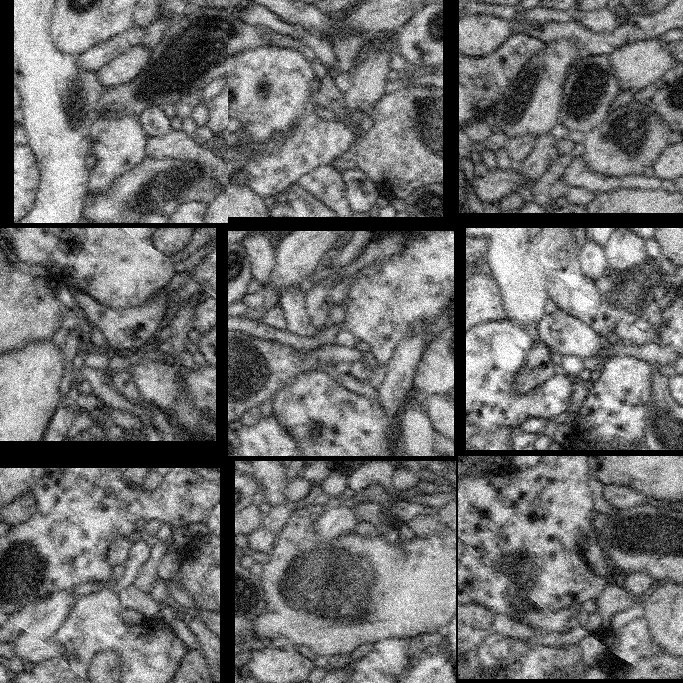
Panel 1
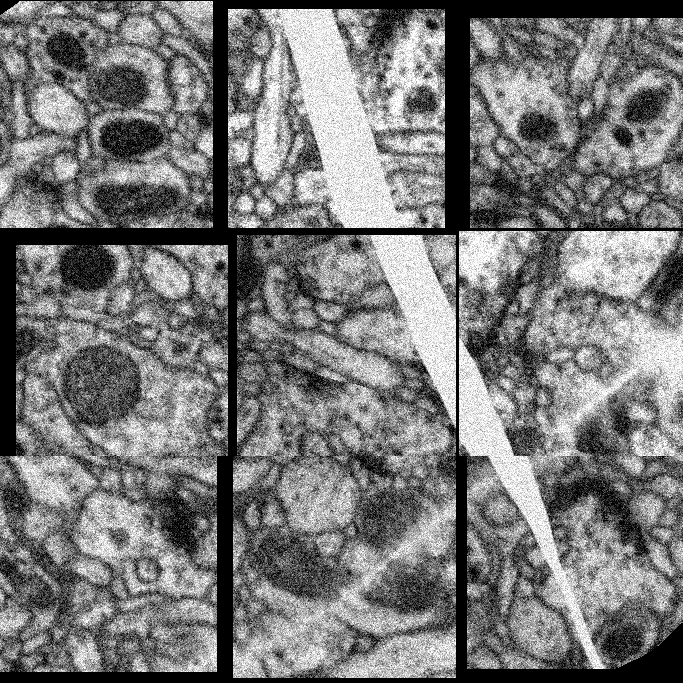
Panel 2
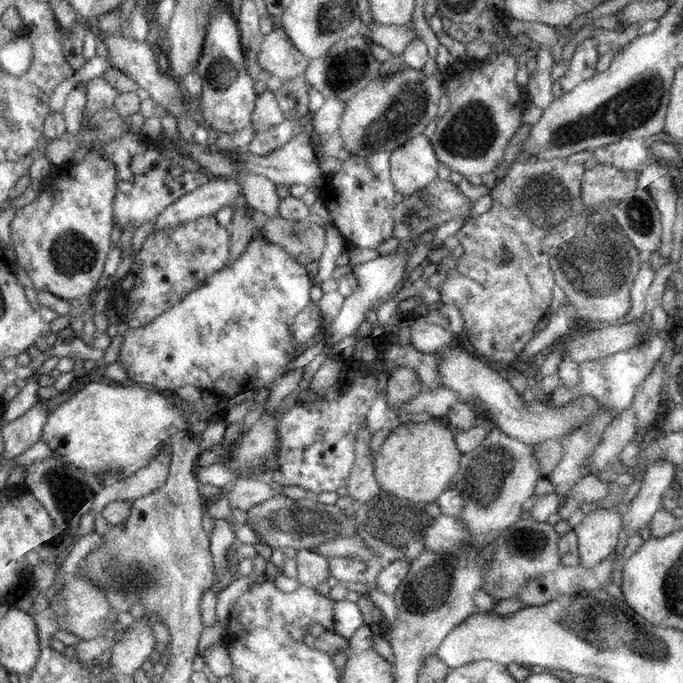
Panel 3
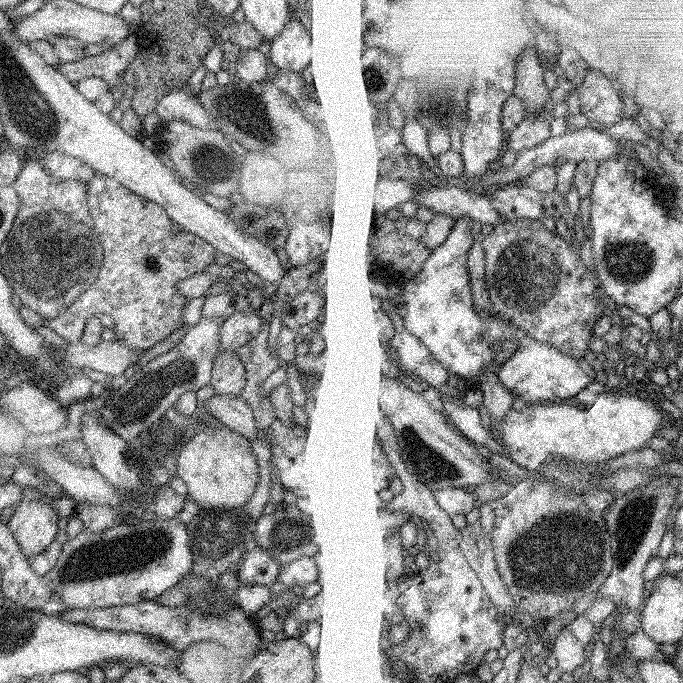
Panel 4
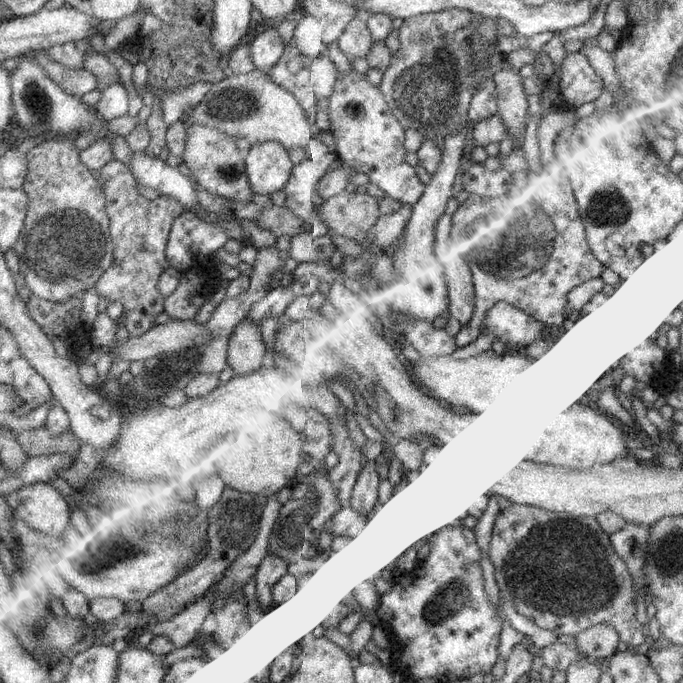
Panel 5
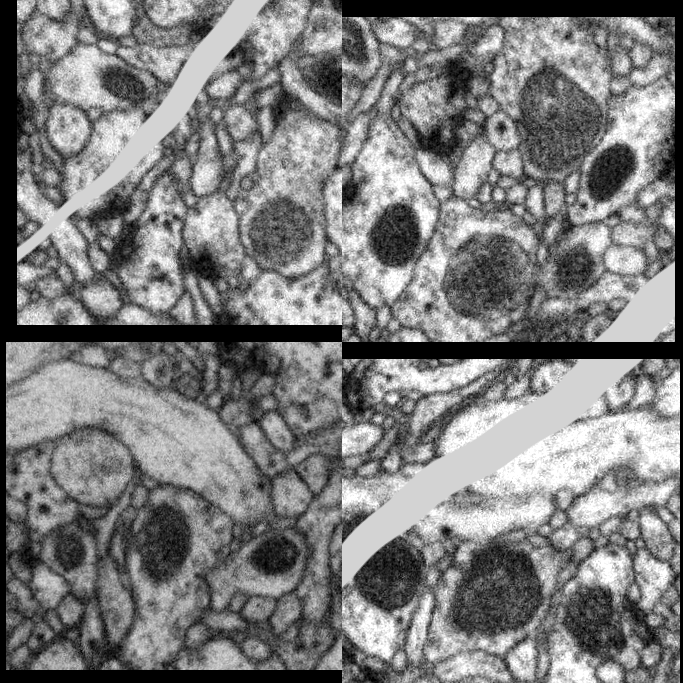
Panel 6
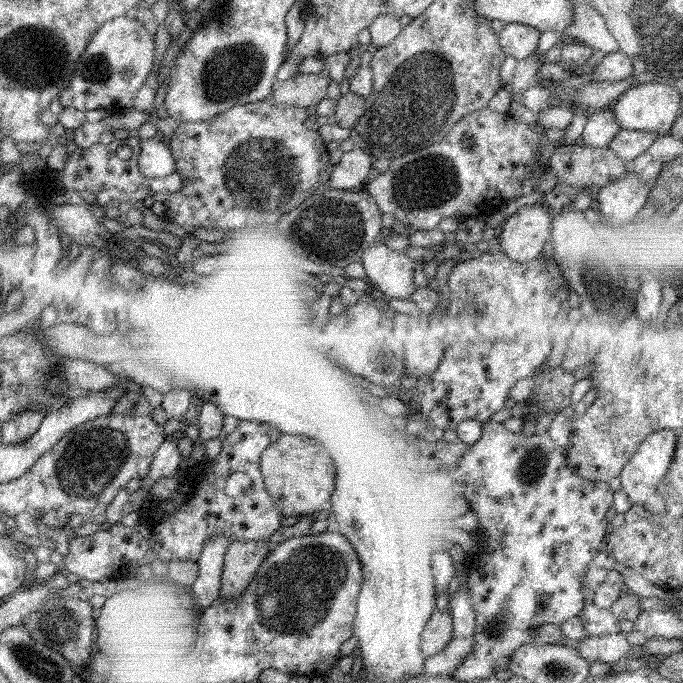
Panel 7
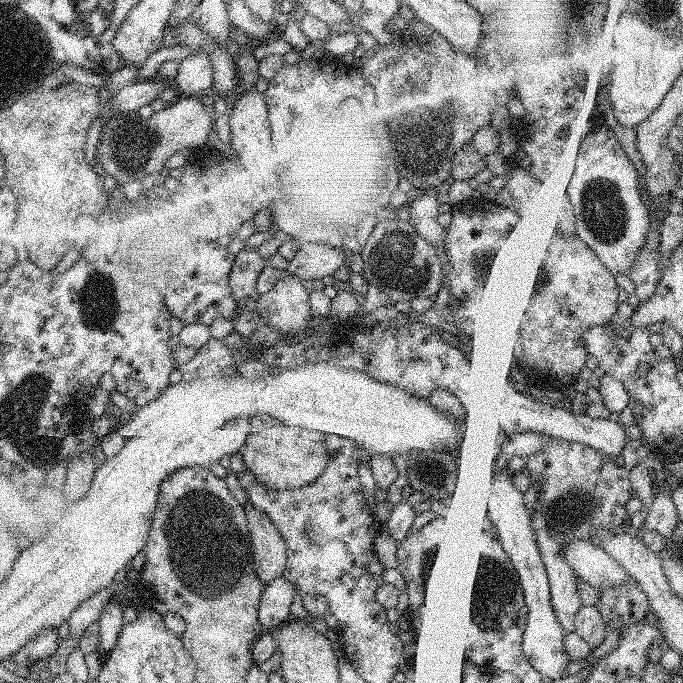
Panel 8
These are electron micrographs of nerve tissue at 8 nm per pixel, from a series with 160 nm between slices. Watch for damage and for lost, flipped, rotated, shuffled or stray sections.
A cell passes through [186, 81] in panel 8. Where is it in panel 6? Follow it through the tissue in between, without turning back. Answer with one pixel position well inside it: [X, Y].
[109, 7]

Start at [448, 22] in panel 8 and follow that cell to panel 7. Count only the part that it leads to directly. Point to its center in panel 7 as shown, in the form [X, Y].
[536, 2]

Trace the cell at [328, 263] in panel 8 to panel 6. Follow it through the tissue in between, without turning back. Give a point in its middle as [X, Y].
[623, 261]

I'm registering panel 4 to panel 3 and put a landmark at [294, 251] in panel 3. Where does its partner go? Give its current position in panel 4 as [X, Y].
[416, 267]

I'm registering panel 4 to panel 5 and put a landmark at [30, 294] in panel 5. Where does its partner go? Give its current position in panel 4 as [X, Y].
[25, 303]

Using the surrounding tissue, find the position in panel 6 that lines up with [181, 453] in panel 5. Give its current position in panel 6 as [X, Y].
[157, 448]

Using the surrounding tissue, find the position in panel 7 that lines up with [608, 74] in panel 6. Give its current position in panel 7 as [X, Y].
[488, 95]

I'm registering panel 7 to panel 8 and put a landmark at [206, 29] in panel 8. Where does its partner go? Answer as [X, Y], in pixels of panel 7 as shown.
[632, 180]

